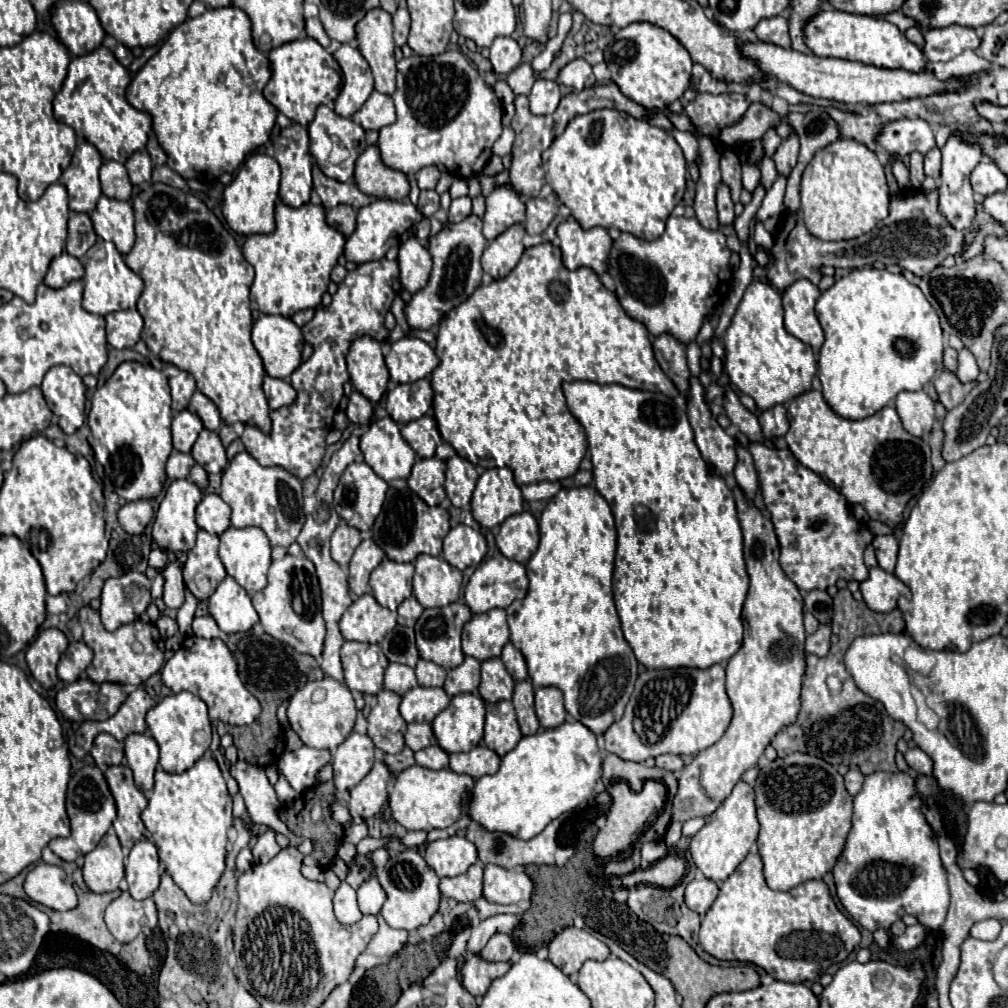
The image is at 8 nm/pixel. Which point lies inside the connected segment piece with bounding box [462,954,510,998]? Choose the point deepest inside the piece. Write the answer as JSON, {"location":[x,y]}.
{"location":[476,975]}

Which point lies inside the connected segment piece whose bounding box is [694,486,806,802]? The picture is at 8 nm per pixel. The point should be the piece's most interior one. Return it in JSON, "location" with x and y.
{"location":[763,678]}

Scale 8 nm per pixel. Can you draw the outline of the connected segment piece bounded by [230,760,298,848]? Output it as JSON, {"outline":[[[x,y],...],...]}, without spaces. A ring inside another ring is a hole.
{"outline":[[[238,760],[230,766],[230,774],[238,782],[238,788],[240,788],[244,802],[246,802],[250,818],[256,824],[264,824],[264,826],[270,826],[270,828],[282,832],[289,839],[289,846],[297,848],[296,836],[278,818],[280,802],[276,798],[274,786],[266,778],[264,768],[248,764],[244,760]]]}

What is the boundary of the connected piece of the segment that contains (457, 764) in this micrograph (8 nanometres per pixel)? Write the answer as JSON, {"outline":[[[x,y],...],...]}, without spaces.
{"outline":[[[478,744],[470,752],[450,756],[450,768],[458,774],[468,774],[474,780],[478,780],[484,774],[496,774],[498,766],[500,766],[500,756],[484,744]]]}

